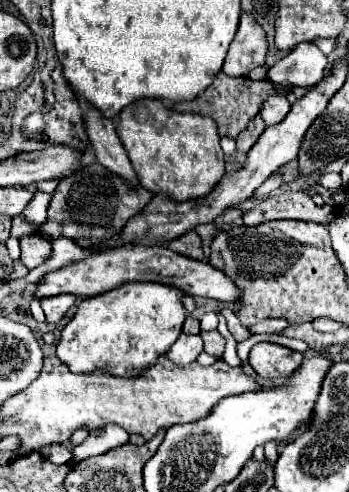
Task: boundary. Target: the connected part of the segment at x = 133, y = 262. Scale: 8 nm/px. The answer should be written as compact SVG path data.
M120 246L114 250L106 250L100 254L90 254L88 258L80 260L80 262L72 262L66 264L54 272L48 272L38 284L36 290L32 292L32 298L42 300L42 298L50 298L50 296L58 296L58 294L74 294L74 296L96 296L102 292L108 292L124 282L162 282L168 286L176 286L180 290L184 290L190 296L202 296L202 298L212 298L218 302L240 302L242 294L240 288L232 282L232 278L228 278L222 270L212 268L208 262L204 260L192 260L188 256L180 256L176 252L172 252L166 246Z

